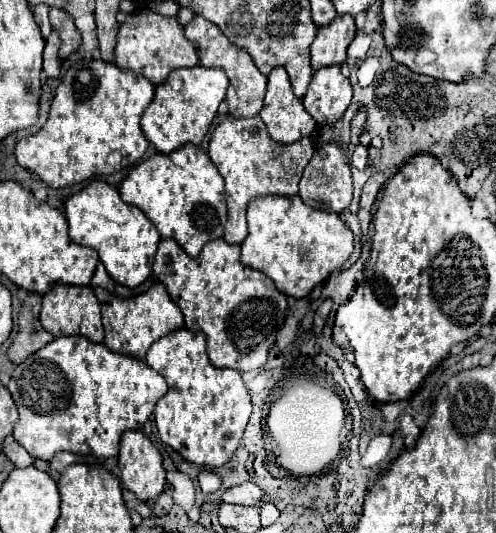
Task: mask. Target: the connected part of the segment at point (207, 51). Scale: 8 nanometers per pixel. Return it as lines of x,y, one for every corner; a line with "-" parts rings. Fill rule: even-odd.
194,16
190,20
190,24
184,26
184,36
196,46
200,64
204,64
208,68
220,68
226,72
226,76
230,80
228,94
226,94
226,104
230,108
230,114
234,118
250,118
250,116
260,114
264,92
266,92
266,76
260,74
260,70
252,62
250,54
246,50
240,50
234,44
230,44
228,38
220,32
220,28
202,16

